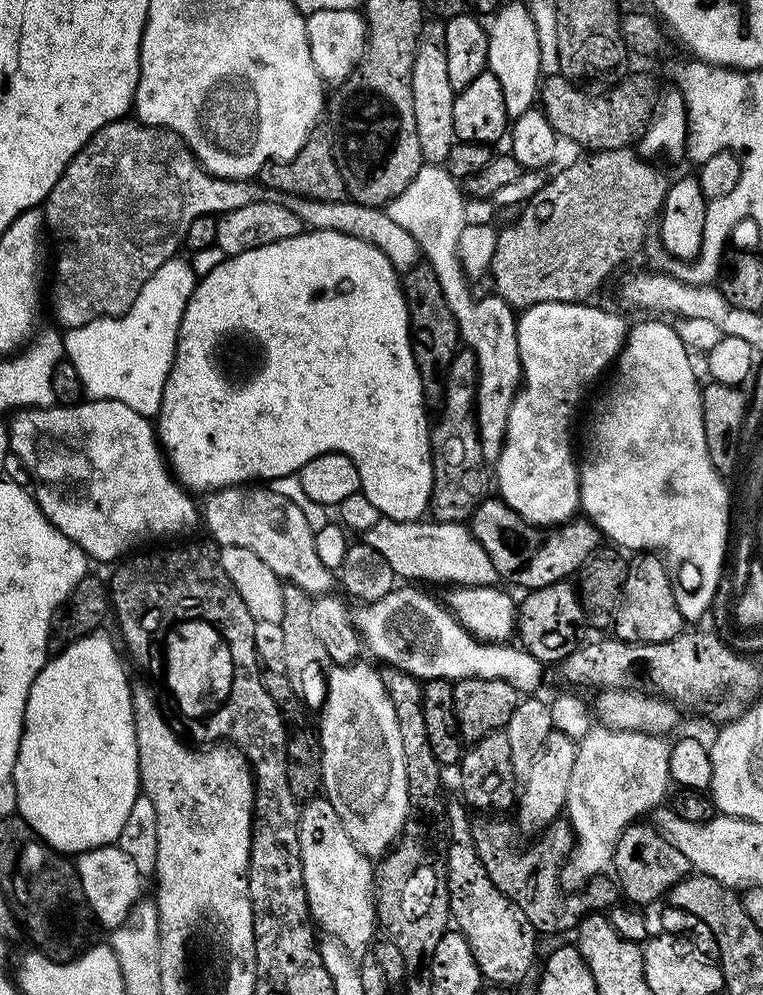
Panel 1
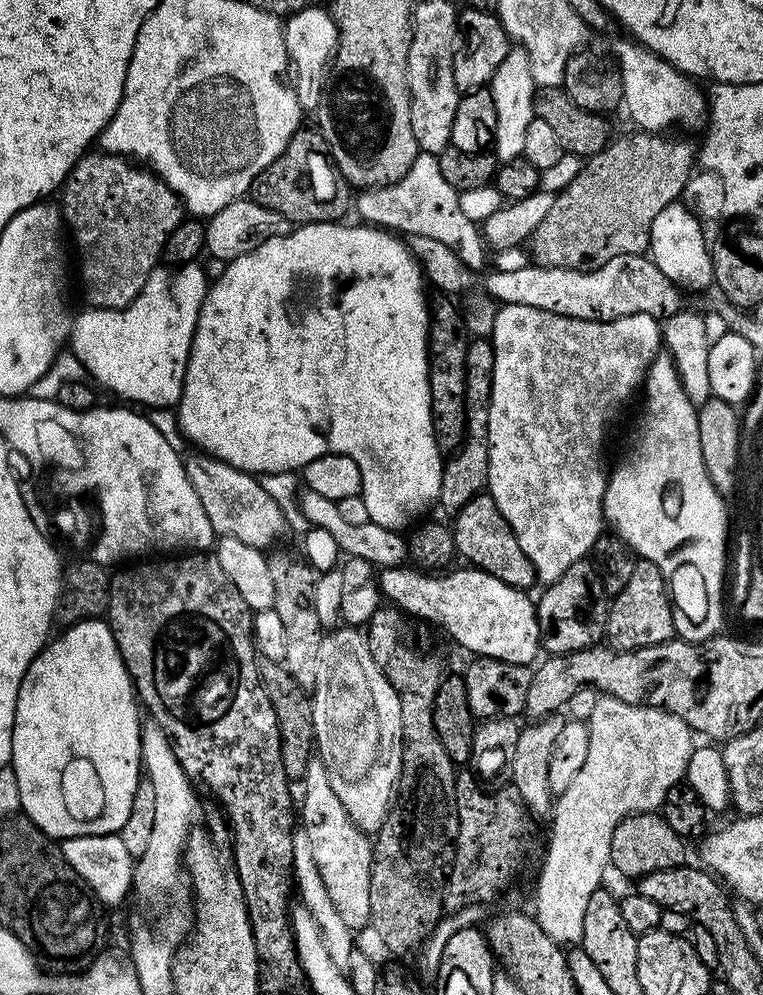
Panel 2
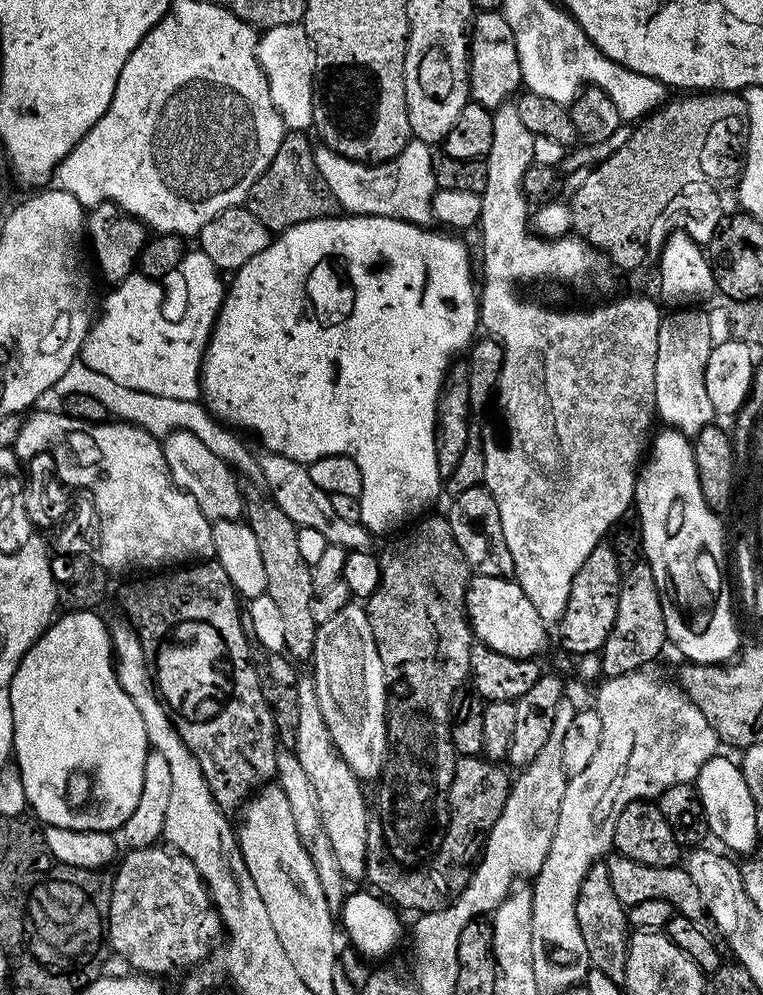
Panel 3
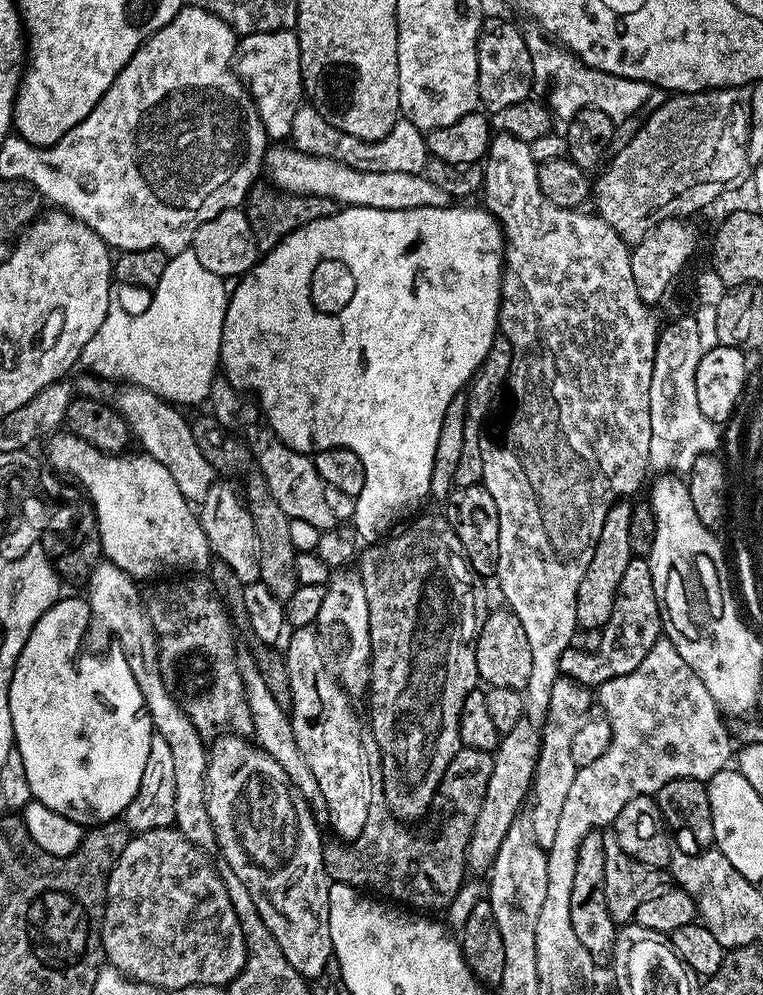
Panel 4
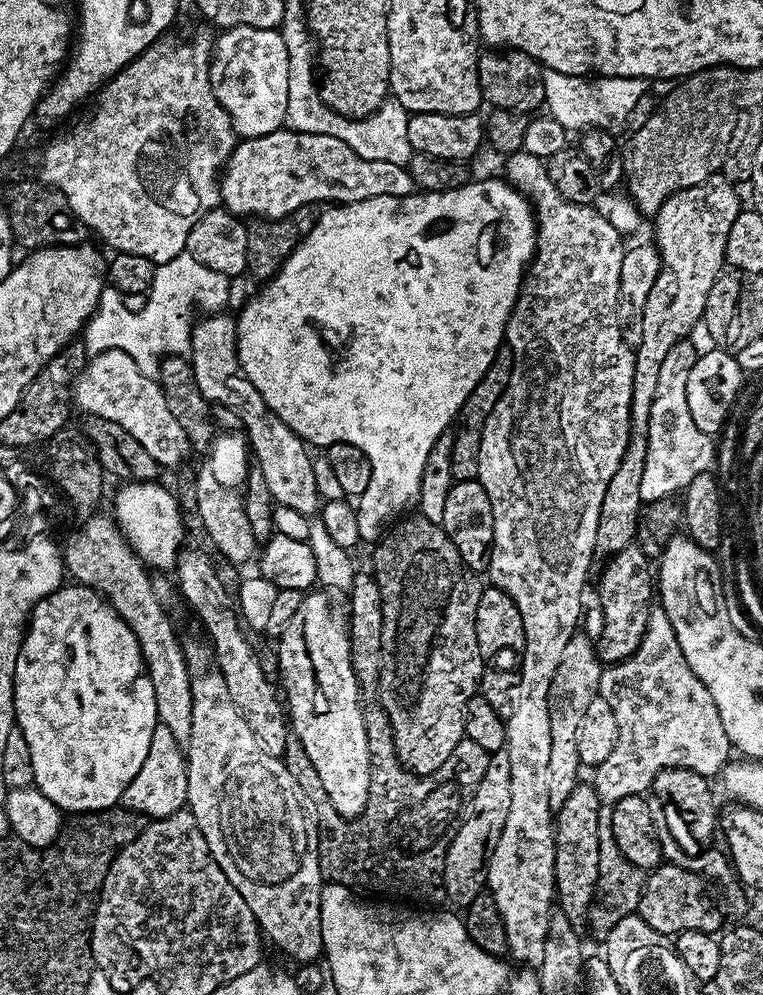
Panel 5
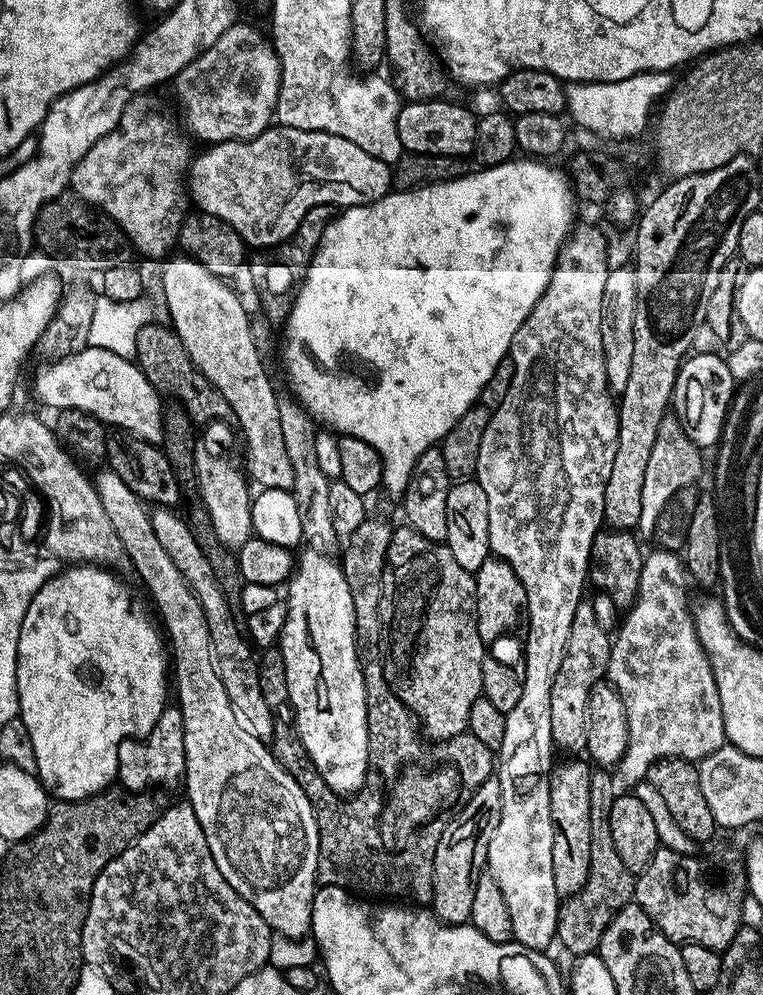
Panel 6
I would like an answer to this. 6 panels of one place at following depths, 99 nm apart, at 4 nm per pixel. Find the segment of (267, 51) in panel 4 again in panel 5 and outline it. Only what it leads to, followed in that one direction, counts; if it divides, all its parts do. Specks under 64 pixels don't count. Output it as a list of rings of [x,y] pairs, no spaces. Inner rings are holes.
[[[238,26],[223,29],[219,35],[214,40],[208,73],[214,98],[218,98],[218,102],[228,111],[237,137],[251,138],[281,131],[286,114],[286,86],[290,78],[290,58],[286,54],[286,42],[282,42],[282,34],[274,28]]]

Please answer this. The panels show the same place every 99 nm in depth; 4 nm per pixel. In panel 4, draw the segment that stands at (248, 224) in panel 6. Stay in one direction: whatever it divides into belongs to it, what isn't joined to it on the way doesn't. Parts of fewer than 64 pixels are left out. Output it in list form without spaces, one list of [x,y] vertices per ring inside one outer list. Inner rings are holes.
[[[272,146],[264,154],[263,171],[267,179],[282,192],[297,196],[327,196],[340,206],[357,208],[385,208],[410,210],[411,208],[446,208],[450,198],[446,190],[438,190],[423,174],[405,172],[360,172],[337,160],[325,156],[311,156],[291,146]]]

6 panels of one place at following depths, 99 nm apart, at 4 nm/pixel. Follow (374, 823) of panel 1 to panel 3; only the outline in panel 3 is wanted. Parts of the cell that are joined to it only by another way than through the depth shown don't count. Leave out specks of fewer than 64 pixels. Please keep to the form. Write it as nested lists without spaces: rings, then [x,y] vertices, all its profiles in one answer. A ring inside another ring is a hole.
[[[350,602],[334,614],[334,618],[326,618],[326,622],[318,625],[314,638],[314,650],[310,657],[310,665],[316,671],[314,683],[318,694],[318,706],[322,710],[322,718],[326,722],[326,730],[336,747],[336,753],[344,759],[346,766],[355,774],[356,779],[367,782],[381,775],[384,762],[388,758],[388,693],[390,686],[382,670],[382,658],[378,658],[378,646],[374,642],[374,630],[370,630],[368,609],[363,603]]]

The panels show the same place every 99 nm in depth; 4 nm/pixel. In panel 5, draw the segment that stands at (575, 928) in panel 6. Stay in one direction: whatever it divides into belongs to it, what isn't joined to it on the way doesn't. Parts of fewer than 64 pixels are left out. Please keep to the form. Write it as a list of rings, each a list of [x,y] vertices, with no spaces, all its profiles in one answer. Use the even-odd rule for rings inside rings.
[[[601,807],[598,814],[598,886],[588,911],[587,927],[589,929],[593,928],[600,935],[600,938],[607,937],[608,932],[614,930],[614,926],[618,926],[618,922],[622,922],[622,918],[633,915],[639,909],[645,879],[645,869],[634,866],[634,862],[630,862],[626,858],[626,854],[622,854],[622,850],[618,850],[618,842],[614,842],[611,807]]]

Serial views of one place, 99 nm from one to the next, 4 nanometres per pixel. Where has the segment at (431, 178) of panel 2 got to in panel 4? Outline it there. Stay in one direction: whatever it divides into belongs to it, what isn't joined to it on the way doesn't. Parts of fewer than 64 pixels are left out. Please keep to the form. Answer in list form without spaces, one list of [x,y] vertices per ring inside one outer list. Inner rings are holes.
[[[307,102],[301,103],[300,109],[294,114],[290,144],[300,152],[337,160],[360,172],[420,174],[423,173],[429,157],[425,133],[409,120],[403,118],[397,120],[394,130],[390,130],[390,134],[386,134],[386,138],[363,140],[354,138],[354,134],[346,134],[342,130],[330,126],[330,122],[326,122],[326,118],[322,118],[322,114],[318,114],[318,110],[314,110],[314,106]]]

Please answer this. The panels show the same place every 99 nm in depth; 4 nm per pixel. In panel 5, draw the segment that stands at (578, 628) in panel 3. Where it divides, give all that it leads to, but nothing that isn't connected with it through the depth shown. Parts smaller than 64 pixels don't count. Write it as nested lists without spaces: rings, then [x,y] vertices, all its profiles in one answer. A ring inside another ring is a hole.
[[[713,174],[698,186],[684,188],[668,198],[656,211],[656,237],[654,243],[660,252],[660,273],[646,300],[646,310],[640,319],[638,335],[640,345],[635,345],[636,369],[632,391],[632,435],[628,437],[626,454],[606,486],[606,498],[602,498],[602,510],[598,514],[598,534],[595,555],[607,558],[628,548],[636,538],[636,523],[640,517],[642,501],[639,496],[646,463],[647,424],[650,408],[657,393],[659,370],[666,354],[679,340],[691,337],[692,327],[701,323],[706,310],[706,298],[710,298],[710,286],[725,271],[726,238],[734,218],[742,210],[736,188],[720,174]]]

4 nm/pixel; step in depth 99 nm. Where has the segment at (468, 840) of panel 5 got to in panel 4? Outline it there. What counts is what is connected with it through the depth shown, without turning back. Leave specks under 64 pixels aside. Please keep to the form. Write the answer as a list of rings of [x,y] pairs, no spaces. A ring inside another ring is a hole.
[[[525,718],[520,720],[518,726],[514,726],[514,730],[510,730],[501,735],[500,744],[496,748],[492,758],[494,770],[490,770],[490,782],[486,782],[486,794],[482,798],[482,806],[478,810],[476,819],[473,820],[473,833],[470,834],[469,846],[465,851],[465,862],[469,873],[487,873],[491,869],[494,858],[502,846],[502,838],[506,838],[510,826],[517,823],[519,816],[516,815],[519,814],[520,807],[522,807],[522,812],[526,801],[529,799],[532,788],[532,776],[536,772],[536,762],[539,753],[540,728],[531,719]]]

